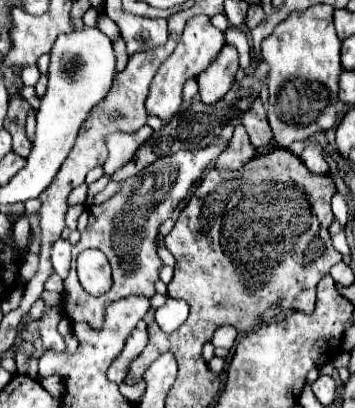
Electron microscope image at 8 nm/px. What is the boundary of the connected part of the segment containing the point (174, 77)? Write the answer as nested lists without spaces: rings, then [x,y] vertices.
[[[194,16],[188,20],[184,34],[176,46],[176,50],[172,52],[172,56],[164,62],[164,66],[156,72],[152,84],[150,84],[150,94],[146,98],[146,110],[148,114],[156,114],[160,116],[164,122],[168,122],[180,108],[182,104],[182,86],[186,80],[196,78],[202,70],[206,70],[216,56],[222,52],[226,44],[226,34],[218,28],[214,28],[210,24],[208,16]]]

